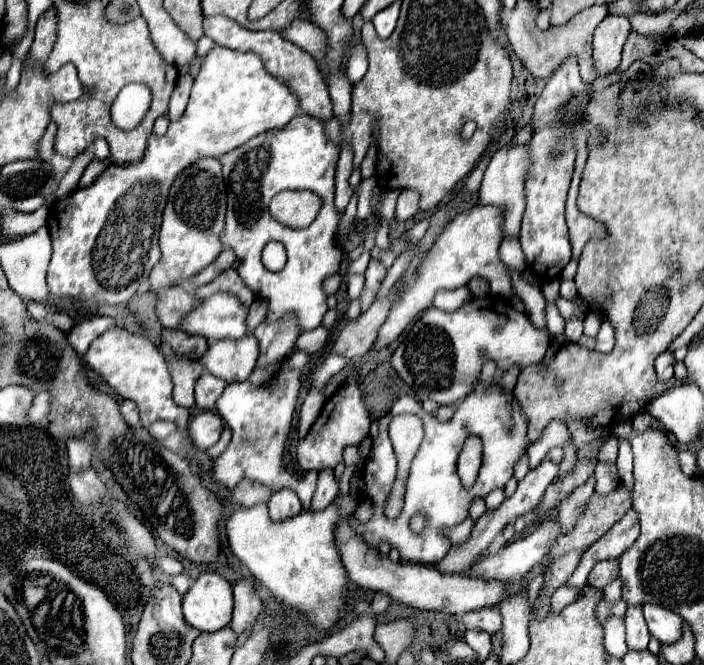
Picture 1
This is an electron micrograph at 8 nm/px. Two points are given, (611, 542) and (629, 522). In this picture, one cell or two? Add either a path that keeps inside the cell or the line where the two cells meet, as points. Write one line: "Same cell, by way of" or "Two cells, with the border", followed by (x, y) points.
Same cell, by way of (613, 536)

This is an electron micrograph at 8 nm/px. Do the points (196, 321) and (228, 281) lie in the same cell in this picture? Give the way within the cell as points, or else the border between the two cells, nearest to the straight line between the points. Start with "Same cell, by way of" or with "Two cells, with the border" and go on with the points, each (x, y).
Two cells, with the border (200, 301), (218, 293), (231, 293), (240, 298), (241, 304), (249, 306)

